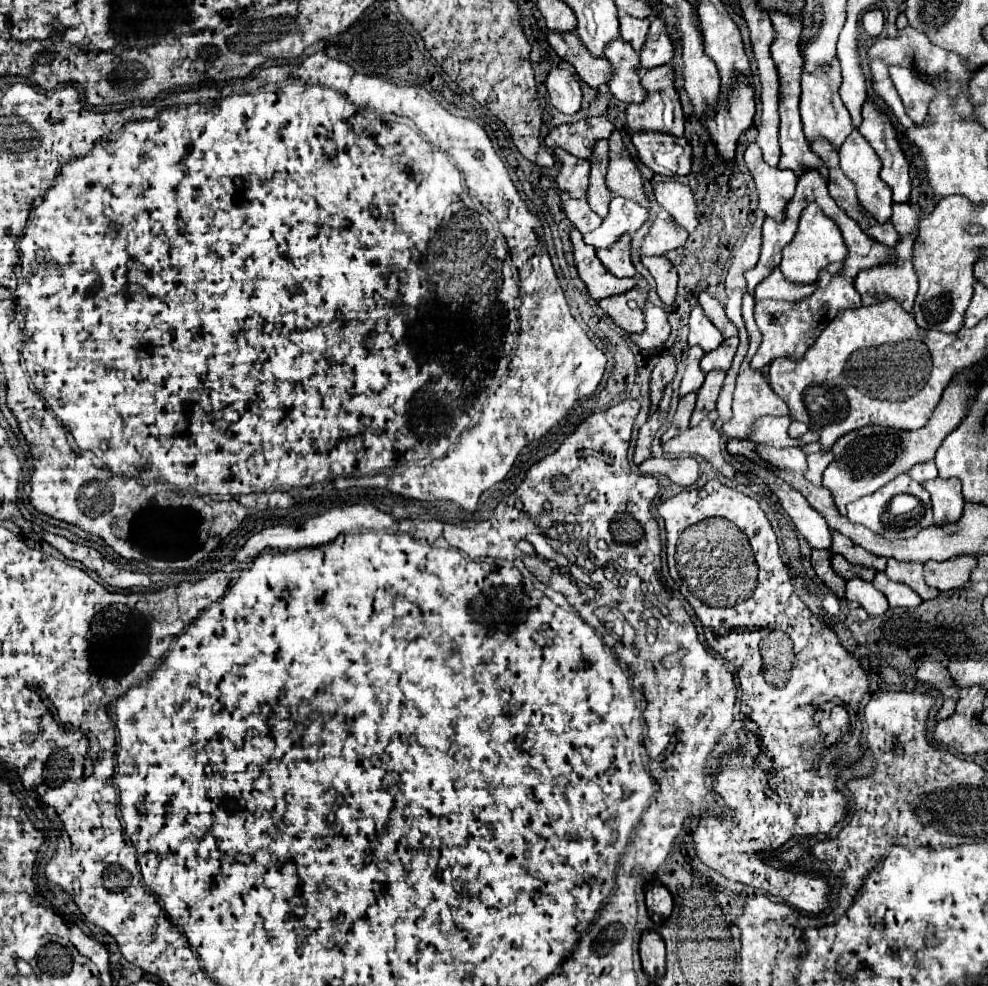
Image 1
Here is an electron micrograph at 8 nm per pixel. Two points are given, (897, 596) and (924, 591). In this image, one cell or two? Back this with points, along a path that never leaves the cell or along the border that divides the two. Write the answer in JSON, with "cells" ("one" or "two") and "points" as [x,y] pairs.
{"cells":"two","points":[[885,572],[885,575],[891,581],[898,581],[908,585],[921,597],[922,601]]}

